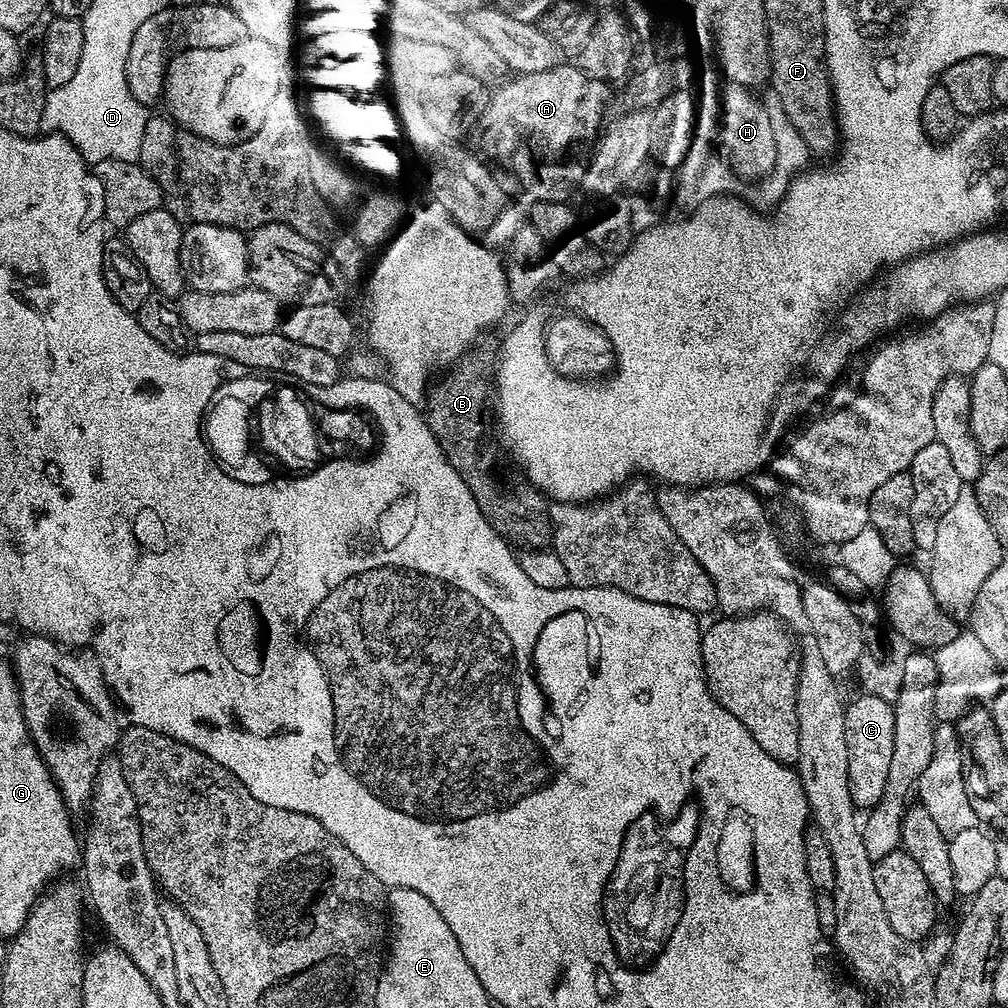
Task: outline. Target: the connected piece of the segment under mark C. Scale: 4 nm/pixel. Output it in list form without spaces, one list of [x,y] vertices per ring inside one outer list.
[[[865,694],[858,695],[857,700],[849,699],[844,709],[846,722],[846,754],[848,755],[848,785],[852,803],[860,810],[871,810],[882,798],[886,789],[887,775],[890,774],[890,758],[893,757],[895,736],[895,710],[891,703],[882,698]]]

